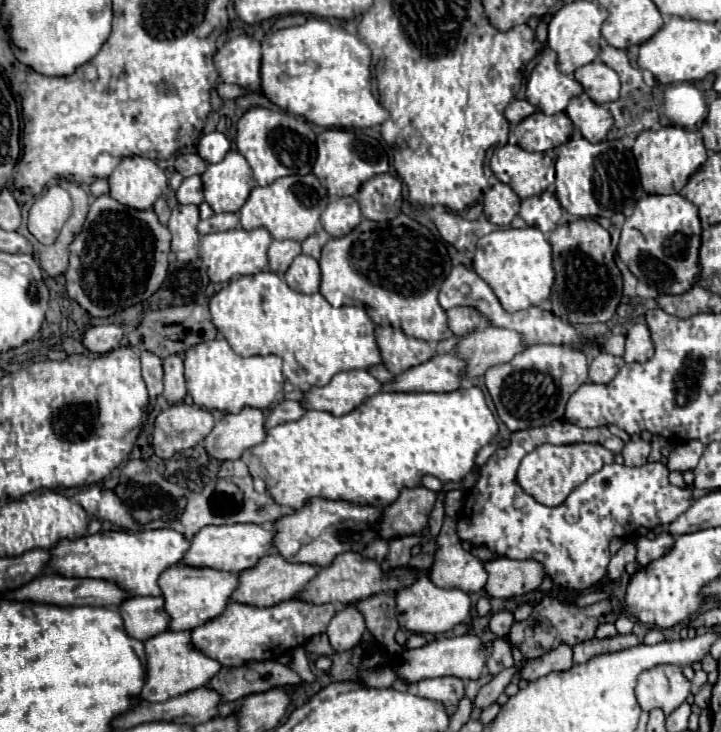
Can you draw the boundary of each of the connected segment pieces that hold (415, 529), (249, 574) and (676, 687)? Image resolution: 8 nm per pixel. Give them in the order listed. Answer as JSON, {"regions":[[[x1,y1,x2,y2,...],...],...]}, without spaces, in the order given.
{"regions":[[[425,486,403,488,399,492,399,498,383,510,383,522,379,522,379,536,383,540,393,540,419,534,423,528,427,528,435,500,437,494,427,490]],[[277,552,267,554,267,558,259,560,259,566,253,566,251,570,239,572,239,590,235,590,235,598,231,598,231,600,233,602,247,602,249,606,273,606,283,600,295,598,301,592,301,588,315,574,317,574,317,570,311,564,291,564,291,562,285,562,285,558,279,556]],[[659,664,637,678,635,696,643,710,661,708,667,716,691,694,691,682,679,666]]]}

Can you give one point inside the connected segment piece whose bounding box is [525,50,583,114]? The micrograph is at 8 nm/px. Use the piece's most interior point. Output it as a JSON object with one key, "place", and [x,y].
{"place":[549,90]}

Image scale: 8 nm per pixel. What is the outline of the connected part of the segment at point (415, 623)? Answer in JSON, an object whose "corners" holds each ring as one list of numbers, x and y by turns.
{"corners":[[425,574,419,576,411,586,405,586,403,590,395,592,395,610,397,610,397,622,401,628,415,632,415,634,441,634,451,630,453,626,465,622,471,614,471,600,467,592,459,588,437,588]]}

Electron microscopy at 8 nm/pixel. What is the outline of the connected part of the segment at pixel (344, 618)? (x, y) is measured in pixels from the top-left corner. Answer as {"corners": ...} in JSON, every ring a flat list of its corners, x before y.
{"corners":[[345,606,341,612,337,612,327,628,329,644,339,654,357,646,363,634,365,634,365,622,363,616,355,610,355,606]]}

